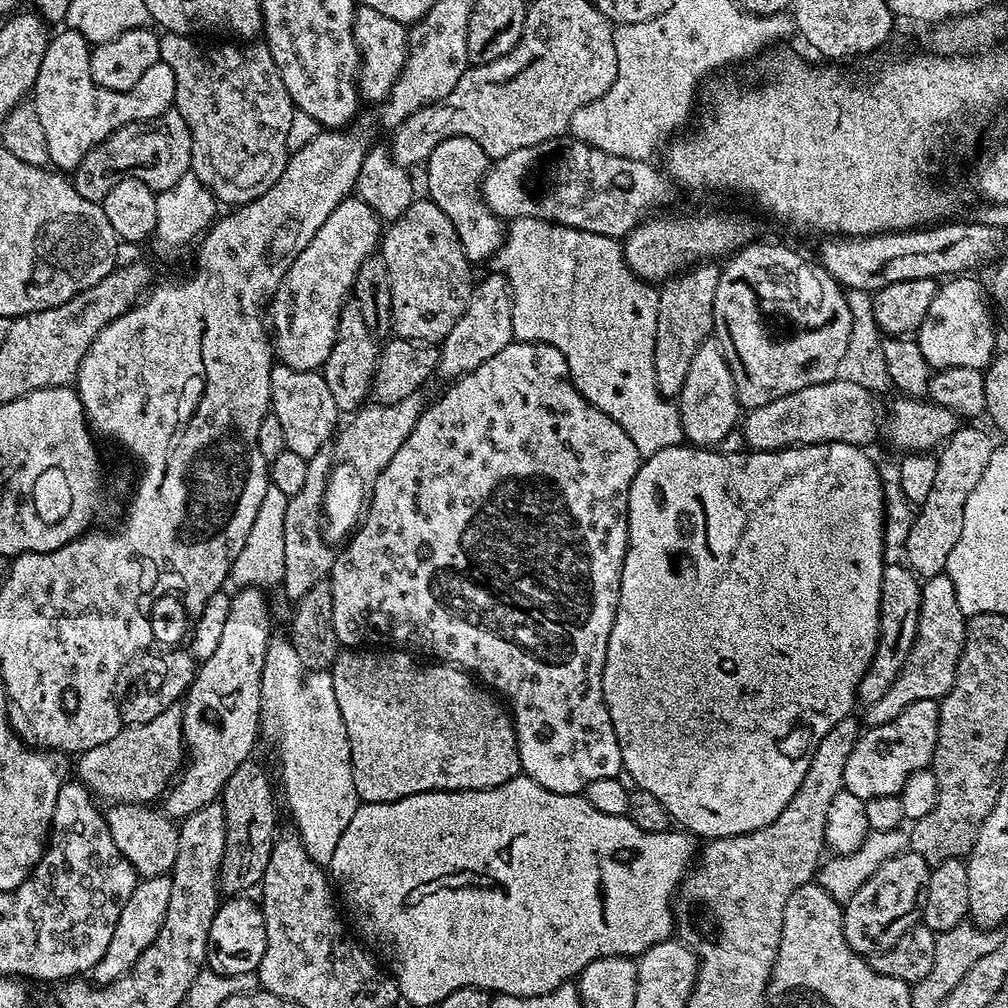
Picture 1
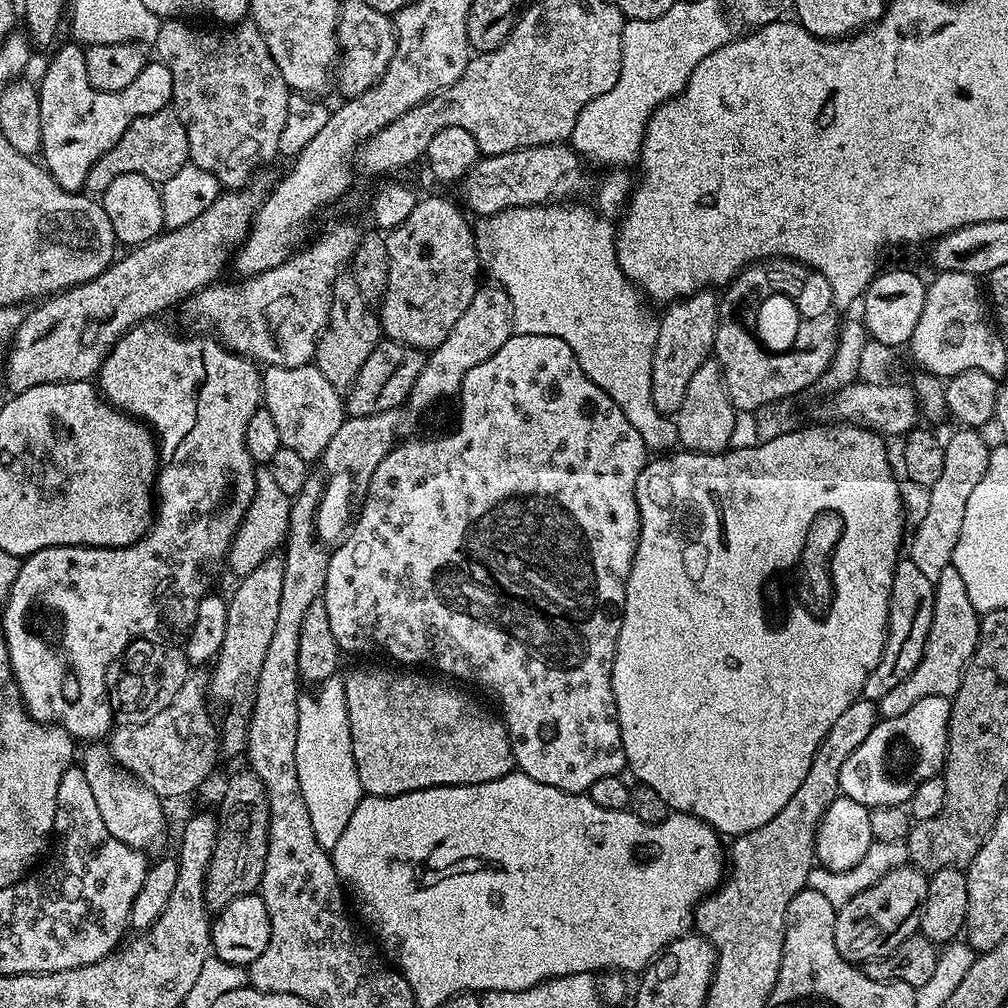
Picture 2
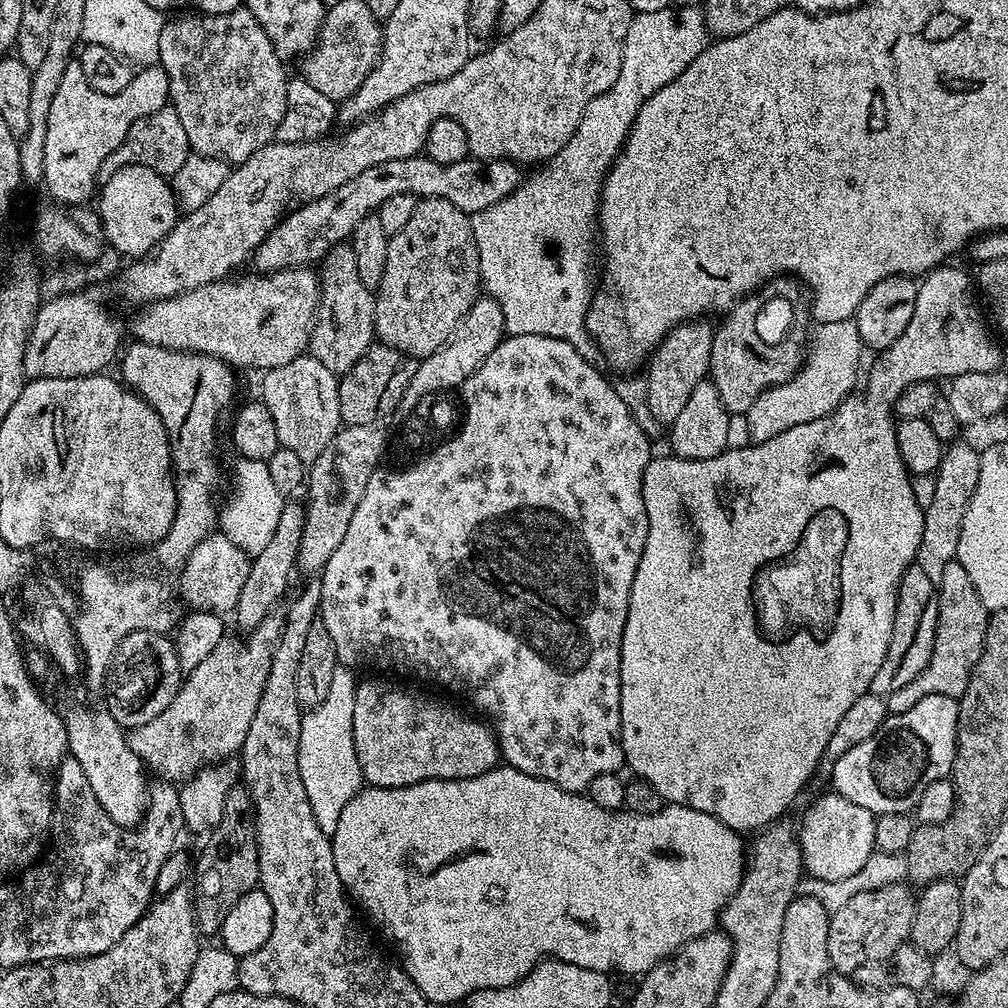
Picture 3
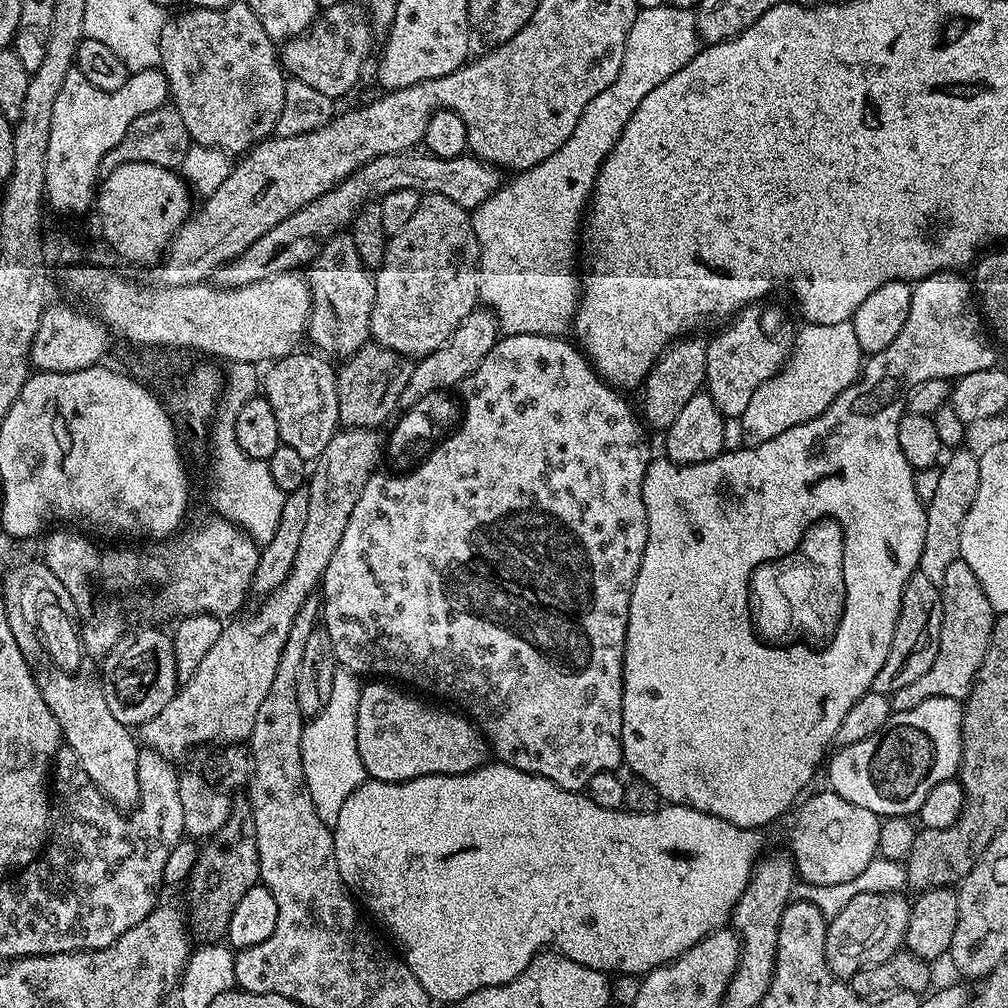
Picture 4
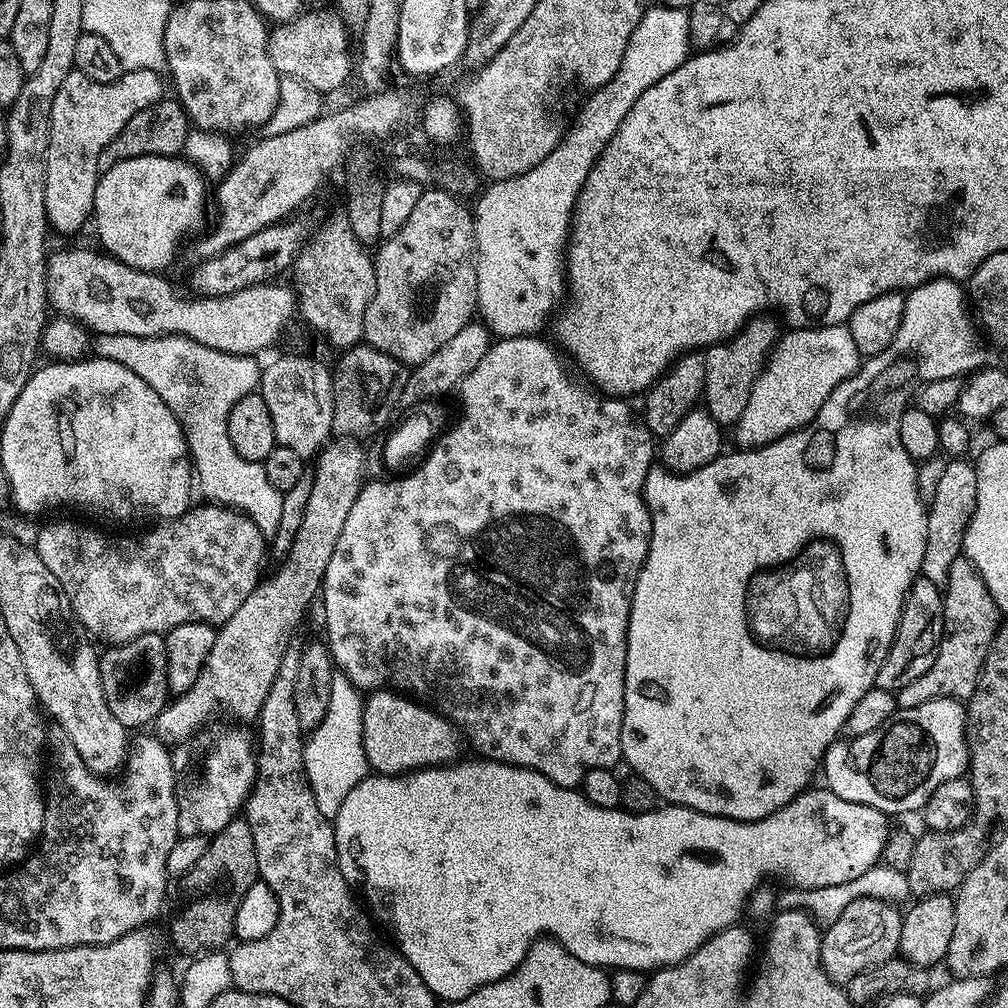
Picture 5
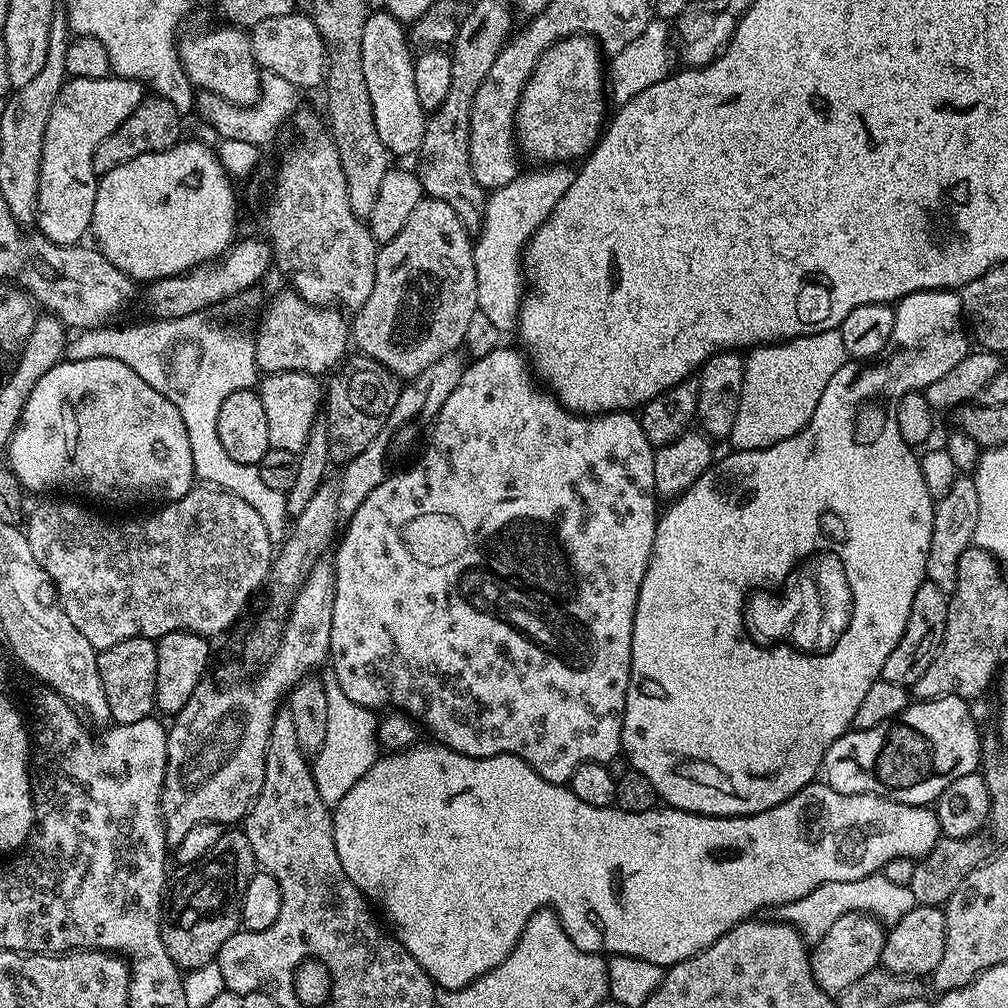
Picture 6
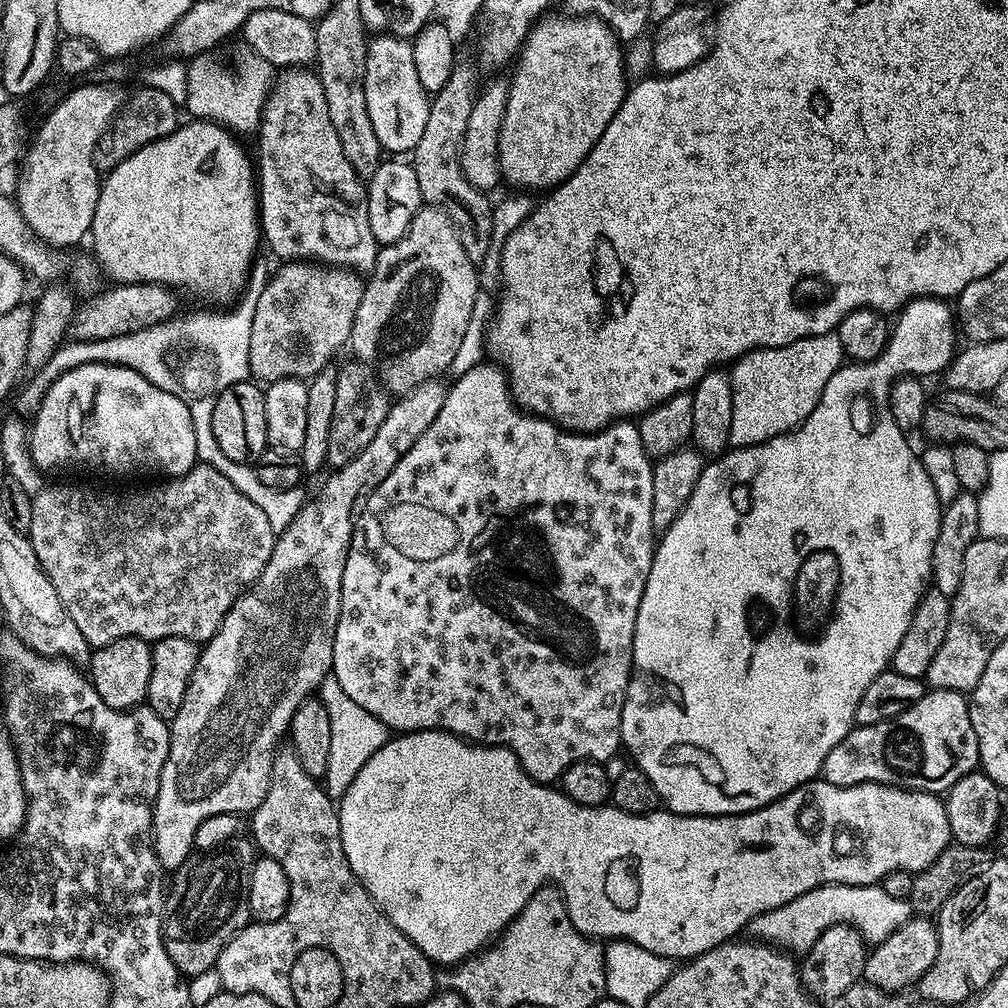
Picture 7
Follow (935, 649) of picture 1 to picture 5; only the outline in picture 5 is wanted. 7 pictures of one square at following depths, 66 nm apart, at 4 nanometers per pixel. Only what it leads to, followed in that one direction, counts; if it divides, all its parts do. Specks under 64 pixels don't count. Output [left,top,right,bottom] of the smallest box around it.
[895,554,1002,709]

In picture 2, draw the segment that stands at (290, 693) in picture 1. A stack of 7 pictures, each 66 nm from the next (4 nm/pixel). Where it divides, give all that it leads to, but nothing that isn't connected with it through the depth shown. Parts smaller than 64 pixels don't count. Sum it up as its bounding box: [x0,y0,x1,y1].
[294,675,365,850]

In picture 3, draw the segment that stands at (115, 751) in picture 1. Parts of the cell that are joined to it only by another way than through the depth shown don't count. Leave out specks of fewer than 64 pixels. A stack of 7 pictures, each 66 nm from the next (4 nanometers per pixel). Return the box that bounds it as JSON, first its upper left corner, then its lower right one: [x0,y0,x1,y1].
[127,614,284,782]

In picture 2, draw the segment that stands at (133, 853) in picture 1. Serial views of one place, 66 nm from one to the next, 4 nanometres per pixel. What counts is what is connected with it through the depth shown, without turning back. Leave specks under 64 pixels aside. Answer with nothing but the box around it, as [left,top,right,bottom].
[82,742,168,854]

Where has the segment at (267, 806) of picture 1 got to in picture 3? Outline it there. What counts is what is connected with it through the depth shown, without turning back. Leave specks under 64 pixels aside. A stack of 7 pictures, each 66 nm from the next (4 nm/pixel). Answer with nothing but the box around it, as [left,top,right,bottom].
[192,786,260,937]

